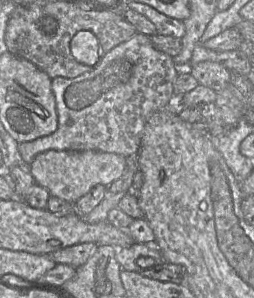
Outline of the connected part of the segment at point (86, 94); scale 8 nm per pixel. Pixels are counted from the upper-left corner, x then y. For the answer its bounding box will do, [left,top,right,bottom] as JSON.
[18,32,178,164]

